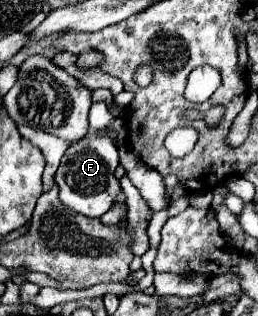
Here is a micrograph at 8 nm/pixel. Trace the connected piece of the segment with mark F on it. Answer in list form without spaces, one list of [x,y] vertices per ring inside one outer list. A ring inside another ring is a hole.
[[[88,133],[84,139],[70,145],[62,163],[56,171],[56,183],[60,187],[60,201],[84,215],[84,217],[102,217],[120,191],[120,183],[114,177],[114,169],[118,167],[118,149],[114,147],[110,137],[100,137],[96,133]]]

